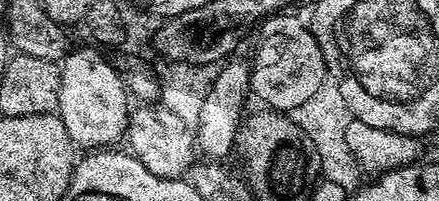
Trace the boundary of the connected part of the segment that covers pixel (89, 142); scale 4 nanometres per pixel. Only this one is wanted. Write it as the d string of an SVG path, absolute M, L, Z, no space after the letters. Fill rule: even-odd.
M94 46L83 47L80 51L68 50L65 58L61 61L59 76L61 77L61 89L59 90L59 105L57 114L65 125L65 133L69 133L72 144L82 149L111 149L115 143L124 138L127 134L129 122L129 92L125 86L125 79L122 74L115 72L115 67L102 55L102 50Z

